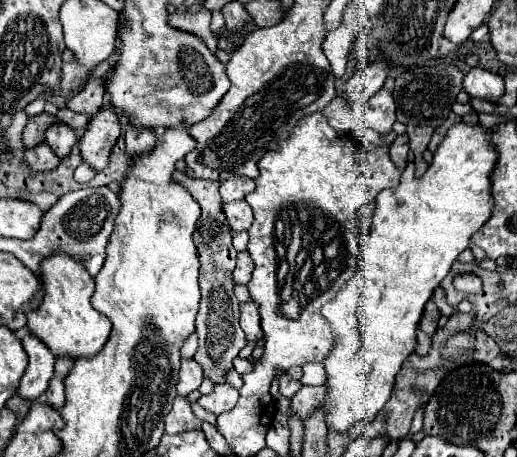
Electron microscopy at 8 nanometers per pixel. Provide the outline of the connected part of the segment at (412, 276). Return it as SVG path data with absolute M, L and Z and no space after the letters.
M458 123L450 127L434 153L432 165L422 177L415 175L415 164L408 161L400 185L378 193L374 215L368 221L370 233L362 239L358 271L338 291L336 299L328 301L320 311L330 323L334 347L322 361L326 369L326 397L318 407L324 411L326 427L334 433L348 435L352 425L374 421L378 411L388 403L400 365L416 349L416 333L424 317L424 305L448 275L456 257L468 247L472 233L476 233L492 215L488 177L498 155L488 143L488 133L490 129L482 129L480 125L468 127L466 123Z

